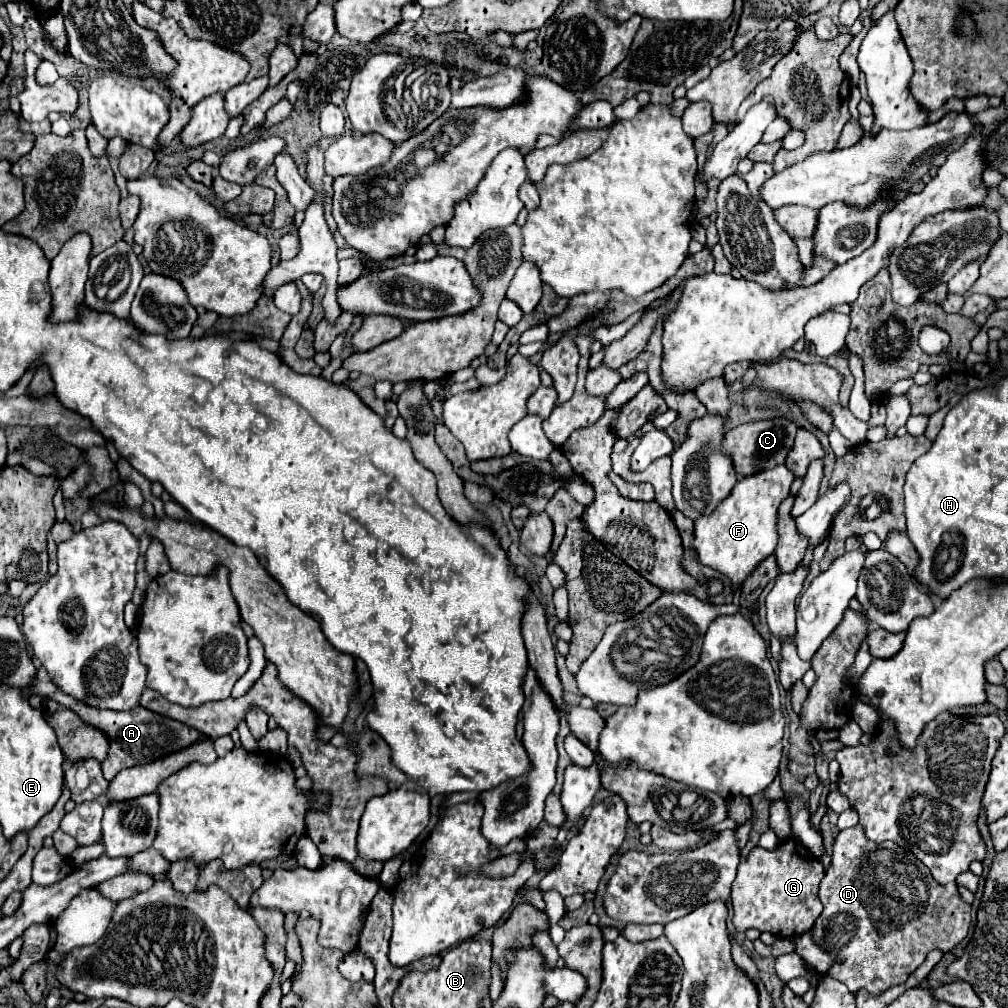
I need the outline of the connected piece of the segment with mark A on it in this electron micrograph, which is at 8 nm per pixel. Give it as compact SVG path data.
M43 666L37 670L37 676L35 676L33 684L29 688L23 688L21 692L23 692L25 698L31 696L31 694L37 694L37 696L43 696L43 698L53 698L55 702L77 710L79 716L87 724L93 724L95 728L101 728L109 736L111 750L109 750L109 756L101 764L103 776L107 780L113 780L123 768L137 766L137 764L147 764L153 758L157 760L161 756L167 756L169 752L175 752L177 748L185 748L185 746L193 744L193 740L197 740L197 736L201 736L201 732L185 726L185 724L181 724L181 722L177 722L173 718L159 716L159 714L155 714L155 712L151 712L151 710L147 710L143 706L133 708L129 712L97 712L97 708L85 708L85 704L77 704L77 702L69 700L67 696L63 696L63 692L51 682L51 678L49 678L49 674L45 672Z

